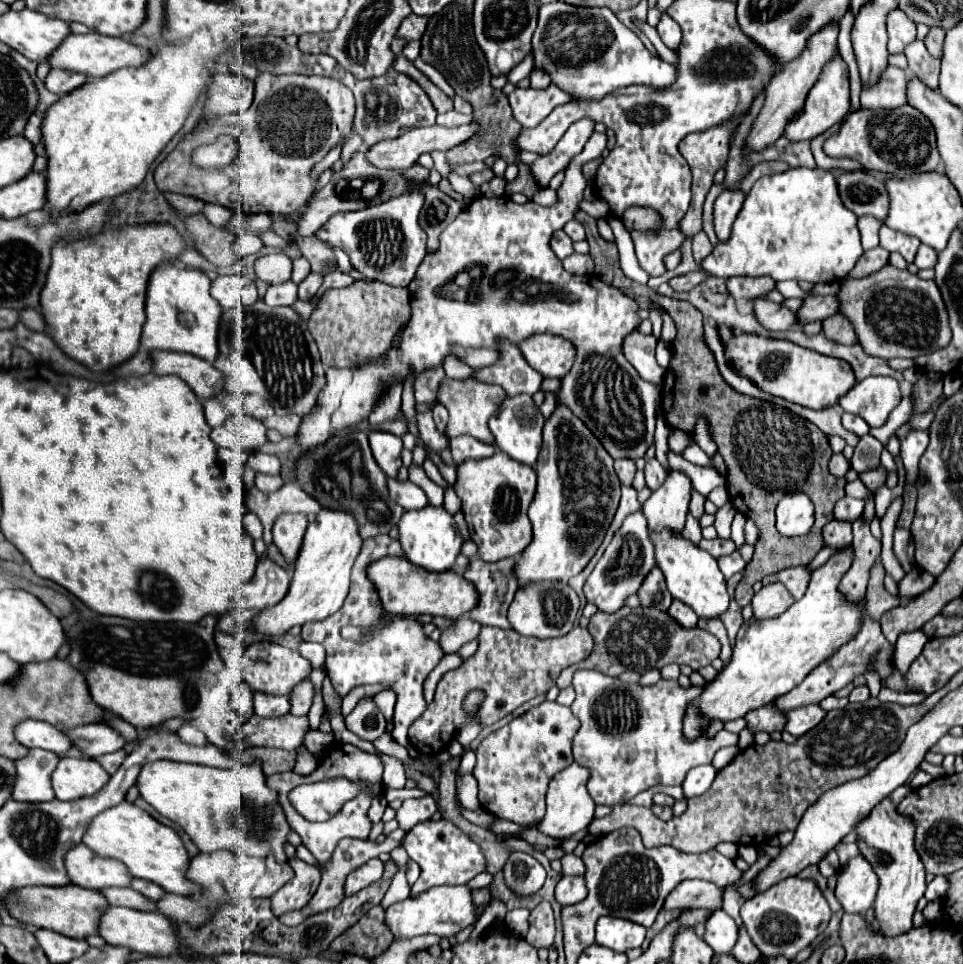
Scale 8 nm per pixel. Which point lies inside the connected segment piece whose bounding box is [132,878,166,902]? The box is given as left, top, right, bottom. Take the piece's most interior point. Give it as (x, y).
(150, 890)

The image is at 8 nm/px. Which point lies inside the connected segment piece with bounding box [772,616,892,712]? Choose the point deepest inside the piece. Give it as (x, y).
(836, 672)

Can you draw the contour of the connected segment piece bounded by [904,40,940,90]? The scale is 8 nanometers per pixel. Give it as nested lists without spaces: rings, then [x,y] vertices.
[[[922,40],[910,42],[904,50],[908,58],[908,70],[914,72],[928,88],[938,88],[938,76],[940,76],[940,60],[932,58],[924,46]]]

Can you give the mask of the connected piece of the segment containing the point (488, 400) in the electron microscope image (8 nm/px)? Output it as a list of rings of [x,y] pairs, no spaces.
[[[444,378],[444,382],[440,384],[440,390],[438,390],[438,400],[442,400],[442,404],[450,412],[450,420],[448,420],[448,426],[446,426],[446,432],[444,432],[446,438],[456,438],[460,434],[468,434],[468,436],[472,436],[480,442],[494,444],[494,436],[488,428],[488,420],[500,408],[504,398],[506,398],[506,394],[500,386],[492,388],[492,384],[478,382],[478,380],[460,382],[460,380]]]

